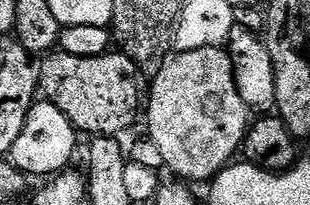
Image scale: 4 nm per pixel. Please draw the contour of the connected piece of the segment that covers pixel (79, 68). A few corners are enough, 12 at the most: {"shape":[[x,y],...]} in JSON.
{"shape":[[60,49],[38,65],[43,98],[79,132],[133,125],[143,74],[123,51]]}

